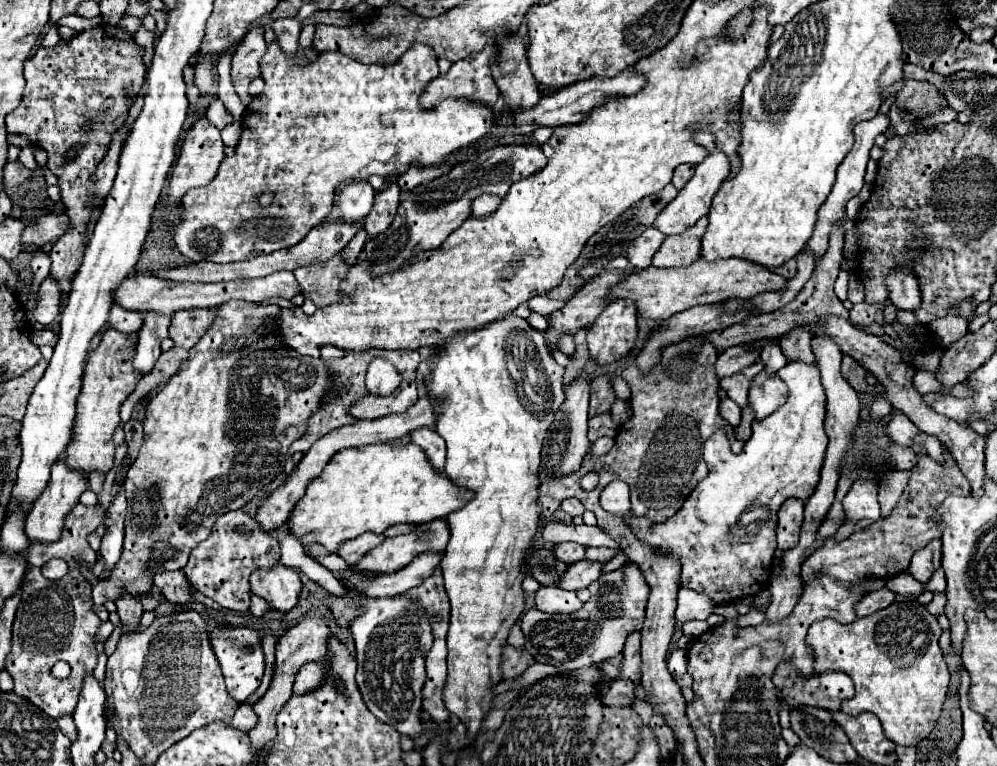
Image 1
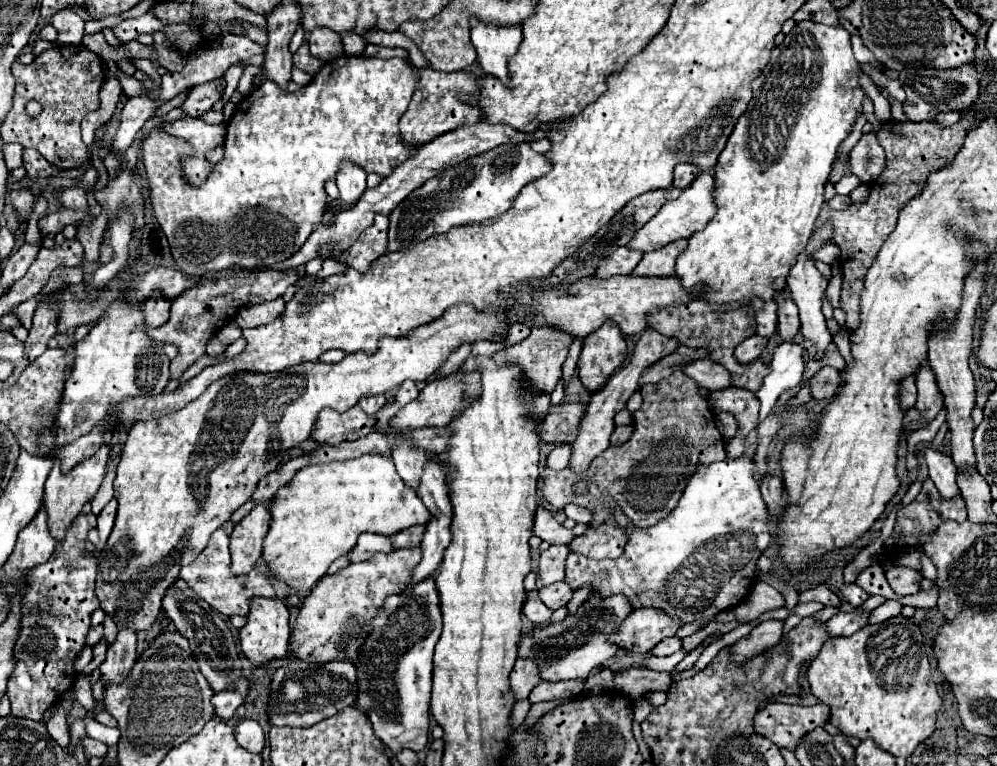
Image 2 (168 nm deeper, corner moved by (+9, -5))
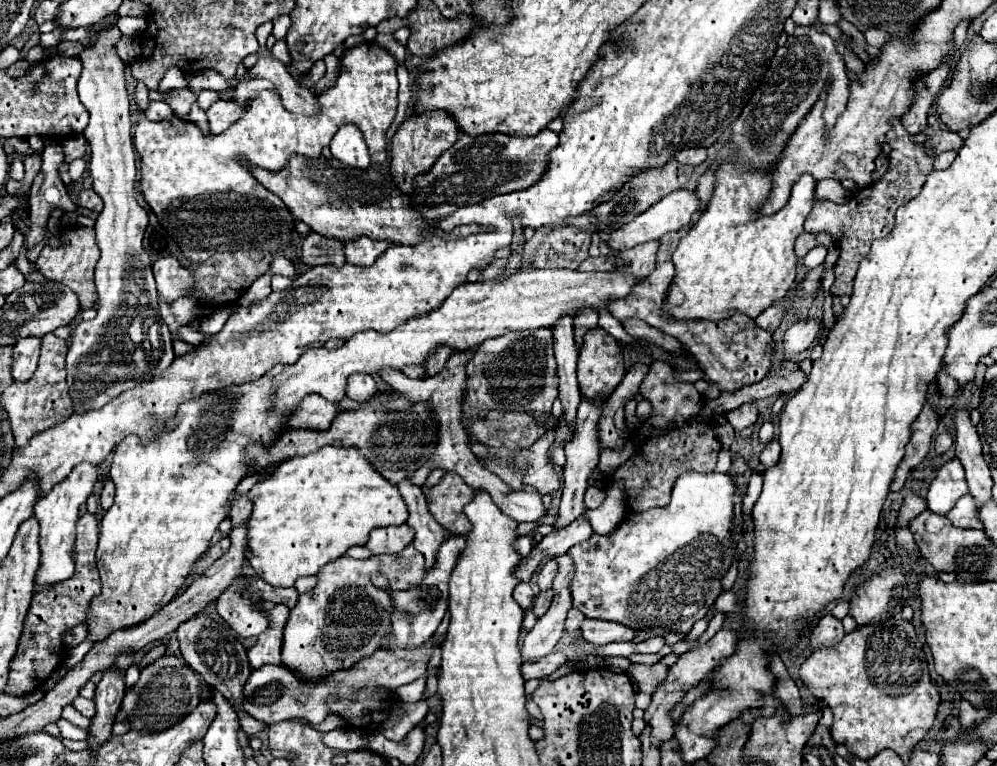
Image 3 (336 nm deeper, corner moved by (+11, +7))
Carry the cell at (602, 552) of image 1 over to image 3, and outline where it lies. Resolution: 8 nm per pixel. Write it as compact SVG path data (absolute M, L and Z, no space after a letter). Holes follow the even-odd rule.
M683 473L675 487L673 487L673 497L671 503L667 507L657 507L653 511L645 511L641 515L627 515L627 519L613 529L609 535L591 535L587 541L573 545L569 549L569 555L575 561L575 577L571 583L571 591L573 591L573 607L577 607L585 617L591 619L603 619L603 621L615 621L621 623L625 627L633 627L635 631L655 631L657 635L665 635L669 631L681 631L683 635L687 635L691 631L691 627L695 625L695 621L703 619L707 615L707 611L711 609L711 605L715 603L715 599L721 593L721 579L727 573L733 555L737 553L739 557L743 557L745 553L745 545L743 541L735 547L731 543L731 527L733 527L733 493L735 493L735 483L731 481L731 477L727 473Z

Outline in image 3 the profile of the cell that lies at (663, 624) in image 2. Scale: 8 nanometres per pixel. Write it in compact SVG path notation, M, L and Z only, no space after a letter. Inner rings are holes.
M585 619L581 623L581 637L593 645L607 645L613 641L631 641L635 637L635 631L613 621Z

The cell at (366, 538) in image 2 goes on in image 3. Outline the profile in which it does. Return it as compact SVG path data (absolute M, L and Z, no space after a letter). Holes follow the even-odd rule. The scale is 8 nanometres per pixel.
M405 523L399 527L381 527L371 531L367 547L371 549L373 555L381 555L381 553L399 553L411 543L413 543L413 529Z

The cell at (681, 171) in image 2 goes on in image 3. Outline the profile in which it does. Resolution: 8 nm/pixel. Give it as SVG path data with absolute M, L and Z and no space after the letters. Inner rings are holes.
M693 147L693 149L683 149L675 155L675 159L679 163L685 163L685 165L701 165L705 159L707 159L707 149L703 147Z

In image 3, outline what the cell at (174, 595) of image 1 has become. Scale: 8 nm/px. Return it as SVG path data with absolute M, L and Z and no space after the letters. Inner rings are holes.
M197 615L179 625L175 631L179 639L181 657L193 671L201 675L201 679L213 689L221 691L229 701L235 701L243 695L243 685L251 675L251 665L247 661L247 649L237 639L237 633L225 623L217 623L207 615Z

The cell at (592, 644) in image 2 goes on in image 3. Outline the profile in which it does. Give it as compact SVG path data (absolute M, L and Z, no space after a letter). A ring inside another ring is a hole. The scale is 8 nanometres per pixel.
M551 653L551 655L545 655L545 657L537 659L537 661L523 663L521 665L521 675L523 675L525 681L529 681L529 679L543 679L543 677L549 677L565 661L567 661L565 653Z

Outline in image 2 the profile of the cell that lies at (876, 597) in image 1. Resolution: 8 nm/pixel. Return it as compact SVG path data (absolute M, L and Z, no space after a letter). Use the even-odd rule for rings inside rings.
M857 607L849 613L837 613L827 621L827 629L831 631L831 637L841 637L841 635L853 635L855 631L859 631L861 627L865 627L869 623L869 611Z

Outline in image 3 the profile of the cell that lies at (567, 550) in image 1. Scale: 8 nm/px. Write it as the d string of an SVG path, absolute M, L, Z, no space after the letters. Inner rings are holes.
M549 559L549 561L541 567L541 571L539 571L539 575L537 575L537 585L539 585L539 589L541 589L541 591L551 589L551 583L553 583L555 575L557 575L557 561L555 561L555 559Z

